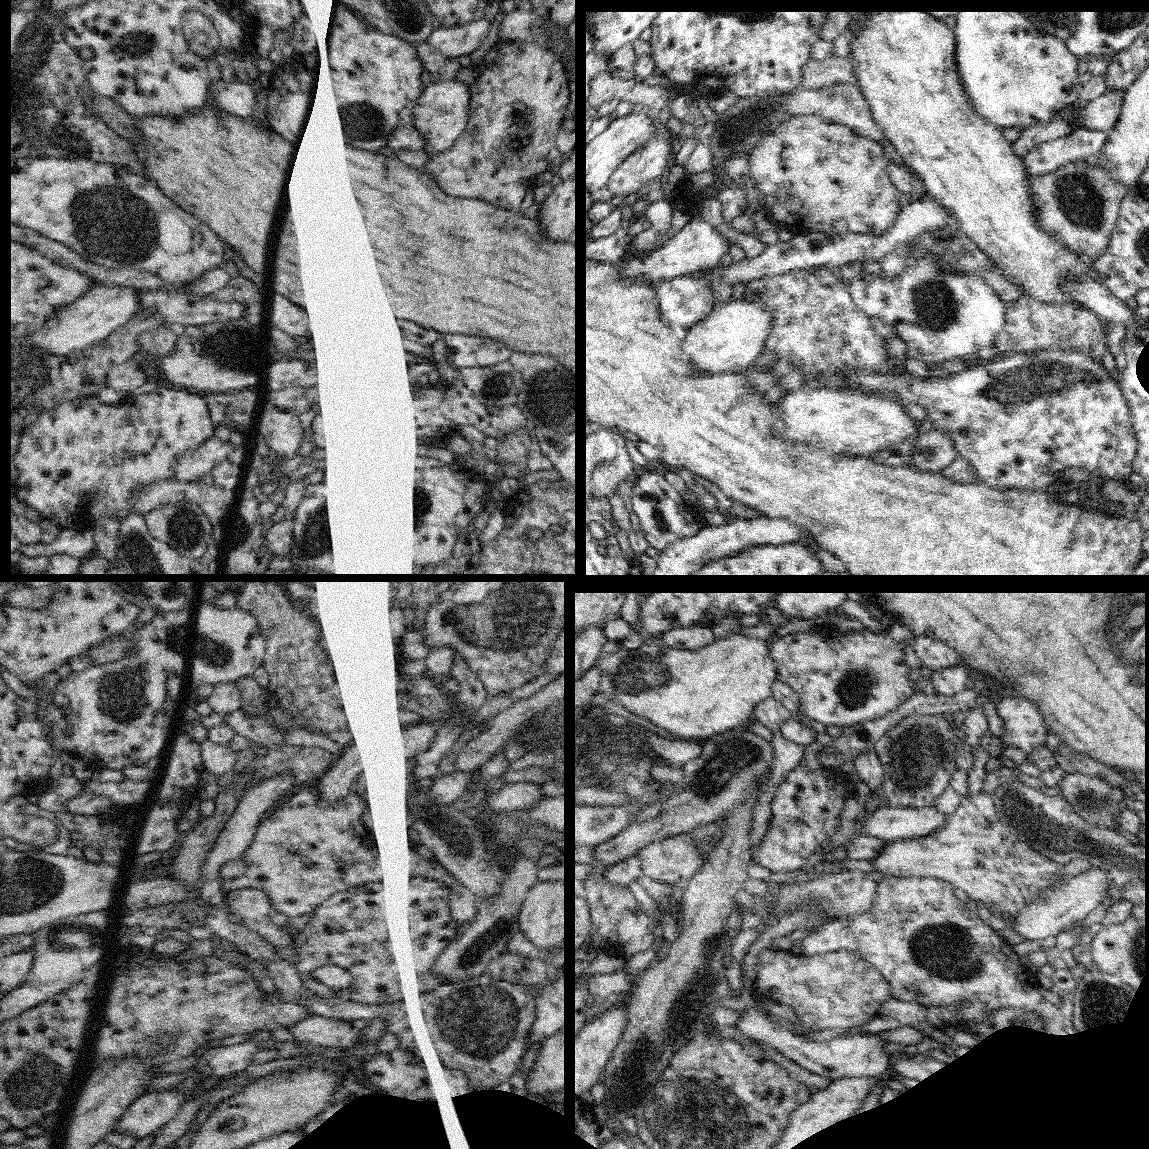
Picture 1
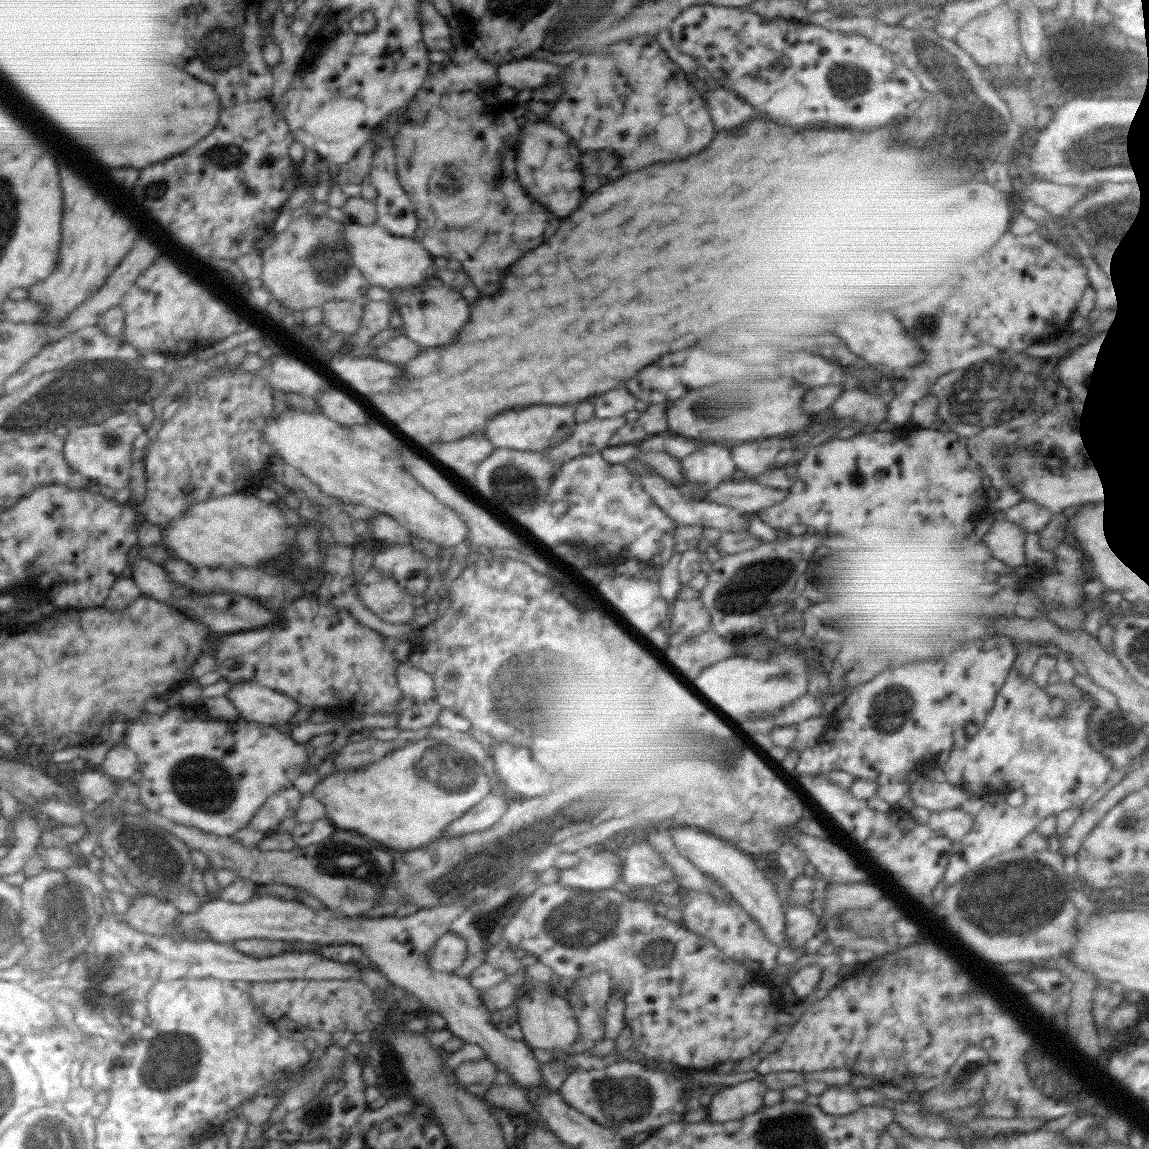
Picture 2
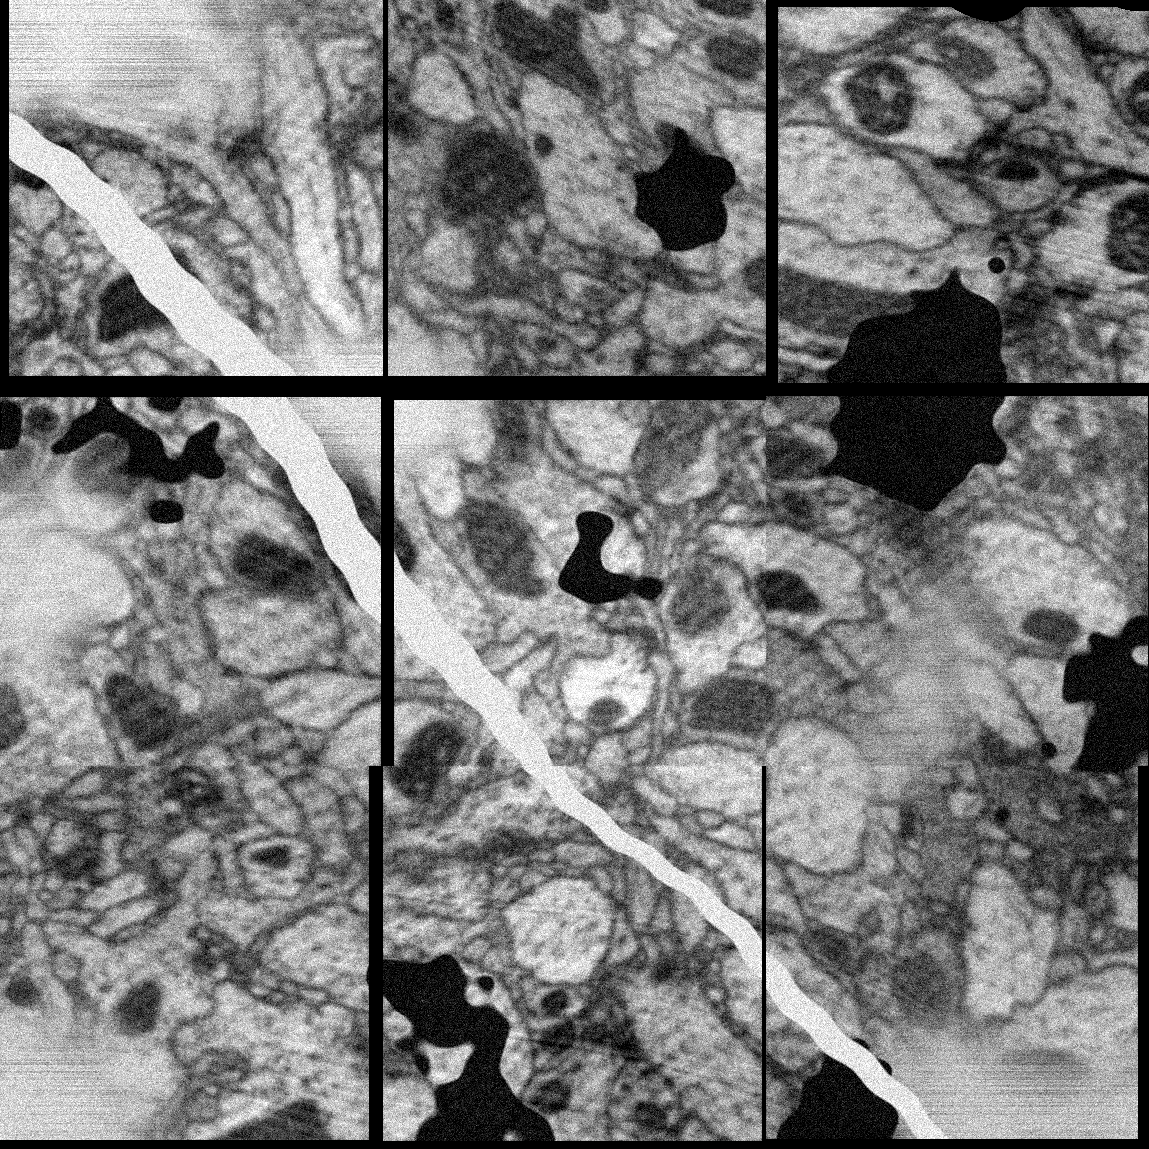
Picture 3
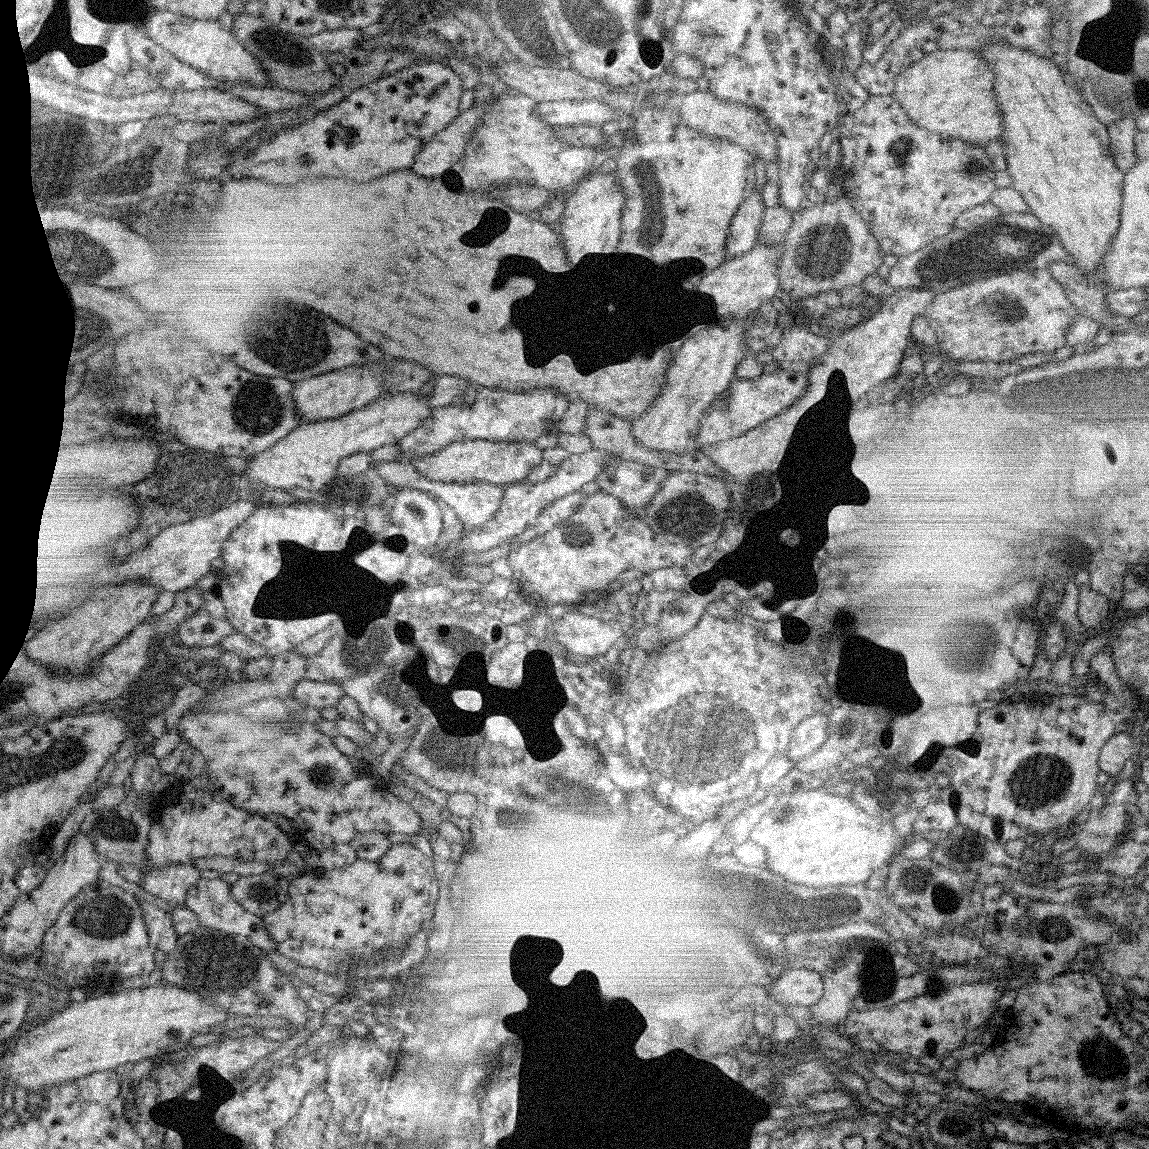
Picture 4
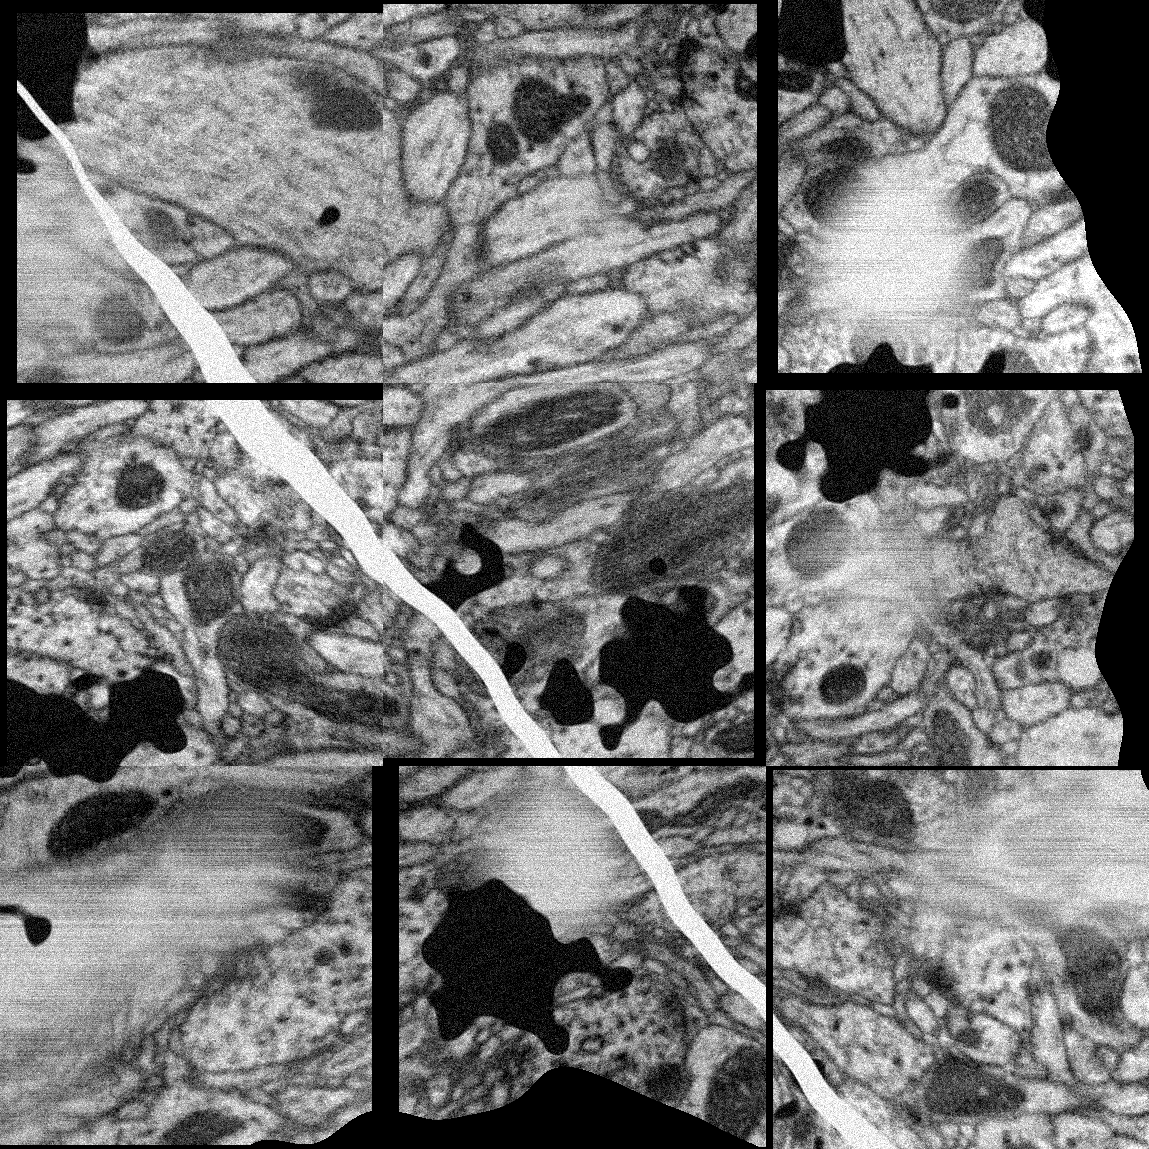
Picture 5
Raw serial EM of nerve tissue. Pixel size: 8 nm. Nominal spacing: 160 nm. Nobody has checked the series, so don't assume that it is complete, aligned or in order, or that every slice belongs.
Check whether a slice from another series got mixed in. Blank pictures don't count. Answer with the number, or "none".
3

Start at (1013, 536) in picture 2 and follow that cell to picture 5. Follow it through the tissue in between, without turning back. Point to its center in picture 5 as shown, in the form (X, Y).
(27, 551)

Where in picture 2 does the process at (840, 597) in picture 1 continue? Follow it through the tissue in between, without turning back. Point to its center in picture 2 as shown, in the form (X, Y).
(253, 703)

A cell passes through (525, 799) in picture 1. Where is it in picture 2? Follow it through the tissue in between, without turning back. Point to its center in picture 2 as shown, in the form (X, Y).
(601, 870)

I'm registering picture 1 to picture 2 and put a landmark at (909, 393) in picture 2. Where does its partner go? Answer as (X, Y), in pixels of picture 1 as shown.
(95, 356)

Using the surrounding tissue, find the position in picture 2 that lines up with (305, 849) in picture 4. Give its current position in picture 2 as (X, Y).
(915, 784)

